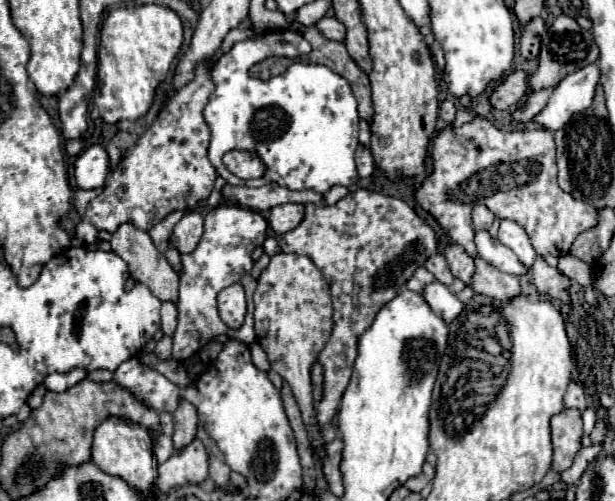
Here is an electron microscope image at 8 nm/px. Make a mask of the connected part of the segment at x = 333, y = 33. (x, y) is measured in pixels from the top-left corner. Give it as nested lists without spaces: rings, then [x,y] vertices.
[[[323,17],[317,27],[323,31],[323,35],[327,39],[333,39],[333,41],[343,41],[345,39],[345,27],[341,21],[337,21],[335,17]]]

